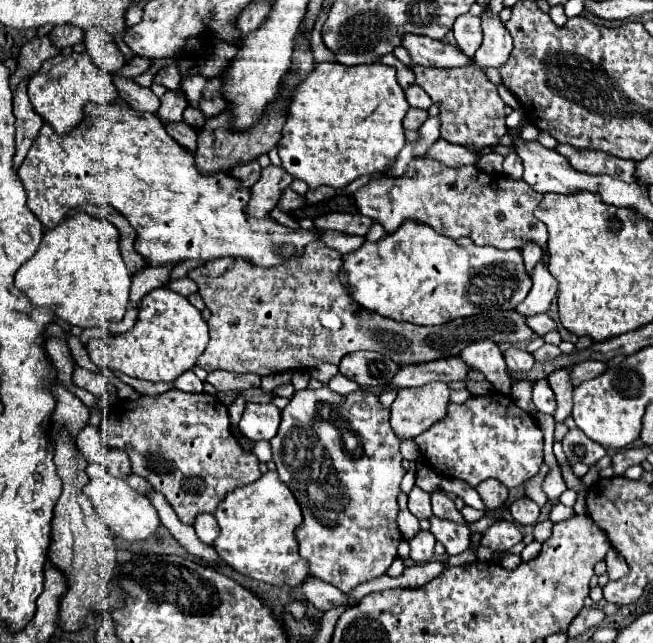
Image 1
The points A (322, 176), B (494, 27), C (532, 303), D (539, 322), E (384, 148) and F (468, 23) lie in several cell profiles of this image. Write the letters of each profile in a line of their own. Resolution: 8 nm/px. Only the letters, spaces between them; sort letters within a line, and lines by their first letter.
A E
B
C
D
F

